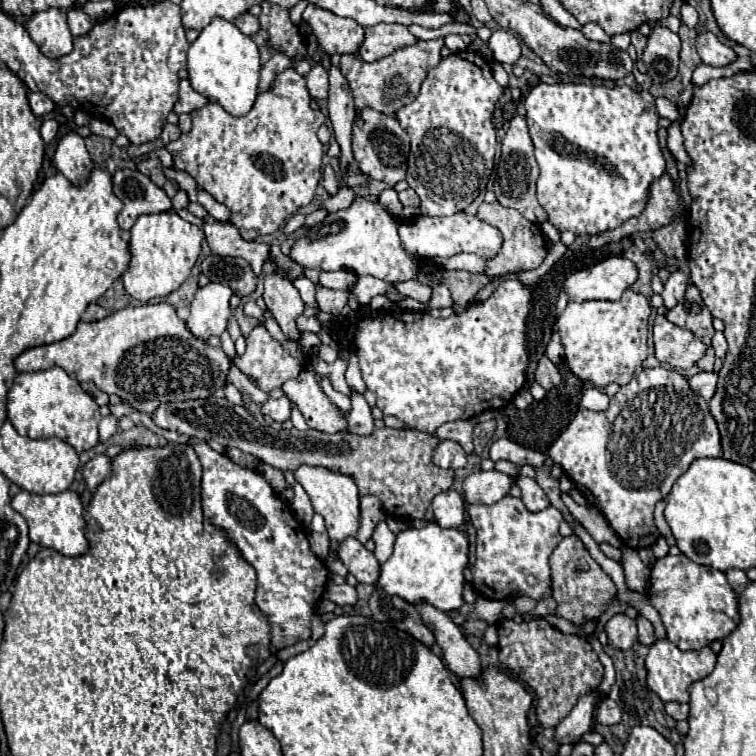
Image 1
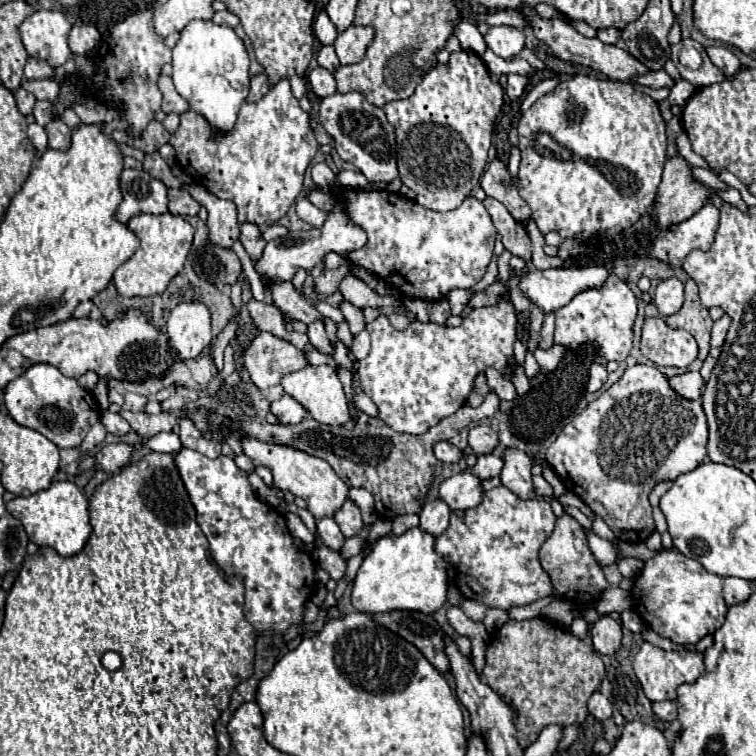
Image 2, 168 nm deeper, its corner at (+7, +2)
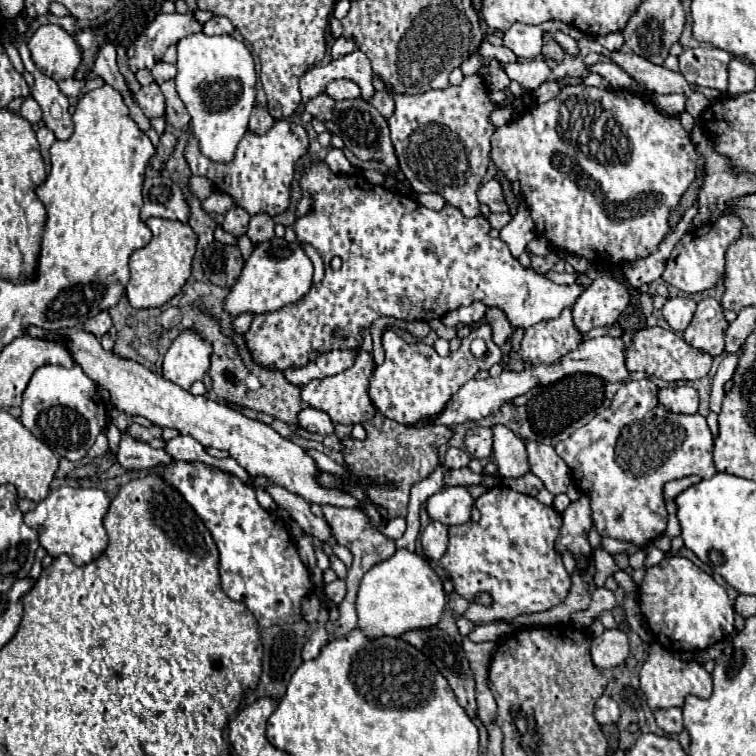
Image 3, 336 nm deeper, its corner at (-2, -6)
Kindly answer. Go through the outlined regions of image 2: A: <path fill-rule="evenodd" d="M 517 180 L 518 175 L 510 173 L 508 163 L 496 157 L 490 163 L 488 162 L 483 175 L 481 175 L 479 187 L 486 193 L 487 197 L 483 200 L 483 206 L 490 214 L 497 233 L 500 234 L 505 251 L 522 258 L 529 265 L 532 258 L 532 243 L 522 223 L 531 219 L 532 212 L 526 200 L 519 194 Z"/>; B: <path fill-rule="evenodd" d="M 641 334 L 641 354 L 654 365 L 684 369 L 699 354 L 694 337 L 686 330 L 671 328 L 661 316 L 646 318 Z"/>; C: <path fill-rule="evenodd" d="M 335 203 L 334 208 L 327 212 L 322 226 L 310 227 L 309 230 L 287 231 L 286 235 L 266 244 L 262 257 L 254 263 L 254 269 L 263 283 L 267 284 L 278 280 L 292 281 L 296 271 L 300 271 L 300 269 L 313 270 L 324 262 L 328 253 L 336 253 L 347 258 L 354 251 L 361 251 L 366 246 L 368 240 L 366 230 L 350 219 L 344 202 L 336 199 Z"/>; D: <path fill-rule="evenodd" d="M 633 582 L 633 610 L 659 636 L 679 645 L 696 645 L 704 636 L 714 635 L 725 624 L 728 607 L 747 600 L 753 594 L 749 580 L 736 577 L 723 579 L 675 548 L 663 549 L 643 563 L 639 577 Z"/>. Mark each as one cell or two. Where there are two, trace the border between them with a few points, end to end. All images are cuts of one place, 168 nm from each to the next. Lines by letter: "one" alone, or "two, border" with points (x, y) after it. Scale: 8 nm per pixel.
A: two, border (487, 197), (490, 196), (497, 199), (521, 223)
B: one
C: one
D: two, border (723, 579), (722, 597), (728, 606)

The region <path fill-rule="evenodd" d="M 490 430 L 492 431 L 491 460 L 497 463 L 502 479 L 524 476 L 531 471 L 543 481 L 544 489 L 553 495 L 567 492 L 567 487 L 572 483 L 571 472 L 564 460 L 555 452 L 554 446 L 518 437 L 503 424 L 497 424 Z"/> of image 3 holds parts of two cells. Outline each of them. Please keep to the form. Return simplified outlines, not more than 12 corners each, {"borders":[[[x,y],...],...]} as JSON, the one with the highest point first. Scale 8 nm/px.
{"borders":[[[503,424],[492,431],[502,479],[529,473],[524,442]],[[520,437],[531,473],[553,495],[567,492],[571,472],[554,446]]]}

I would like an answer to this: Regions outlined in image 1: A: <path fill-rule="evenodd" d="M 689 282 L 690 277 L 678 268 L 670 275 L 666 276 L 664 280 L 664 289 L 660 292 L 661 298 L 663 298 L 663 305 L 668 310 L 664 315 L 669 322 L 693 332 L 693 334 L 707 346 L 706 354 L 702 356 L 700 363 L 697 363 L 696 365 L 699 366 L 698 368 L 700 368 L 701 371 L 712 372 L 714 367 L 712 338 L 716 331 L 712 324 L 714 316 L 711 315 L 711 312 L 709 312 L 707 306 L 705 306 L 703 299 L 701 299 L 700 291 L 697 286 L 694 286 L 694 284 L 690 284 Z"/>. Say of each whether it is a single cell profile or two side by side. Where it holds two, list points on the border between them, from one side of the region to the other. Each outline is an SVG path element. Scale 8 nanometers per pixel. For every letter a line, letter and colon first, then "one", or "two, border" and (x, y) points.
A: two, border (690, 284), (682, 298), (668, 310)

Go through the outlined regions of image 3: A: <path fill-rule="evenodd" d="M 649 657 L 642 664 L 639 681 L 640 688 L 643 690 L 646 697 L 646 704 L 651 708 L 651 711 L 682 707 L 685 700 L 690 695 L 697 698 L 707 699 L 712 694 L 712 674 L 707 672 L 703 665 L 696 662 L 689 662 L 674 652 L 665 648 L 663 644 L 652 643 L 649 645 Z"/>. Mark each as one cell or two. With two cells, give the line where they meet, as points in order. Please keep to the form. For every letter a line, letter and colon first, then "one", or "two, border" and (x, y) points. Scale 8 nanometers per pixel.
A: one

